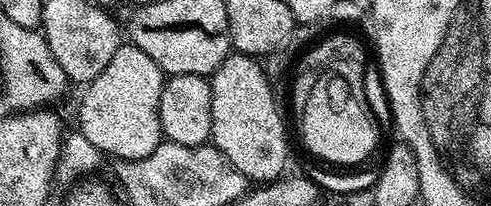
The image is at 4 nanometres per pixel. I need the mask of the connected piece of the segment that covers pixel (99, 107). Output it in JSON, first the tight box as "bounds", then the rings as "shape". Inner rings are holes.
{"bounds":[78,43,164,161],"shape":[[[130,43],[120,44],[117,55],[109,59],[105,71],[101,71],[101,75],[97,75],[97,79],[90,81],[84,88],[87,90],[84,91],[83,102],[79,105],[78,132],[83,133],[85,139],[89,139],[89,143],[99,149],[100,154],[107,156],[108,153],[119,161],[145,159],[145,155],[152,153],[159,146],[159,142],[164,140],[159,114],[164,80],[163,70],[157,67],[157,63],[153,63],[153,59],[149,59],[149,55],[145,55],[145,51]]]}

